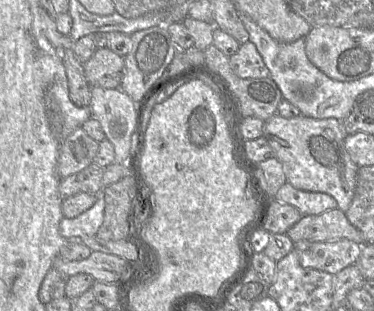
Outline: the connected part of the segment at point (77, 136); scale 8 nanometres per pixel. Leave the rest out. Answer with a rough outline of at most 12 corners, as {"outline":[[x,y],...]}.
{"outline":[[82,127],[63,144],[61,179],[93,162],[99,143]]}

